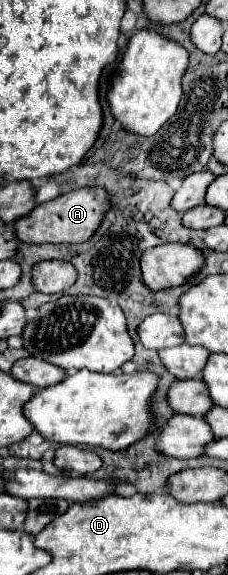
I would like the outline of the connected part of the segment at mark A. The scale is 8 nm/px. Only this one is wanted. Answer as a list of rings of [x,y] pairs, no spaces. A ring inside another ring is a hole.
[[[84,187],[78,191],[70,191],[52,201],[40,203],[30,213],[30,217],[22,217],[20,221],[16,221],[16,235],[22,243],[84,243],[98,231],[110,207],[110,193],[106,193],[106,189],[102,187]]]

